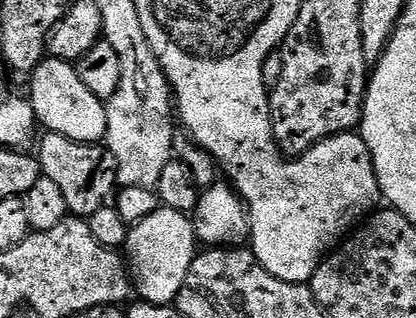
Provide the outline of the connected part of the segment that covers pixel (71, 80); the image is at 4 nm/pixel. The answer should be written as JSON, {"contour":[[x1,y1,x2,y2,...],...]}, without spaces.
{"contour":[[48,56,35,68,35,72,30,74,29,81,29,100,35,112,35,119,46,132,65,135,74,141,92,143,102,142,106,138,106,104,97,99,97,95,93,95,93,91,85,87,85,83,81,83,81,75,77,75,72,62]]}

